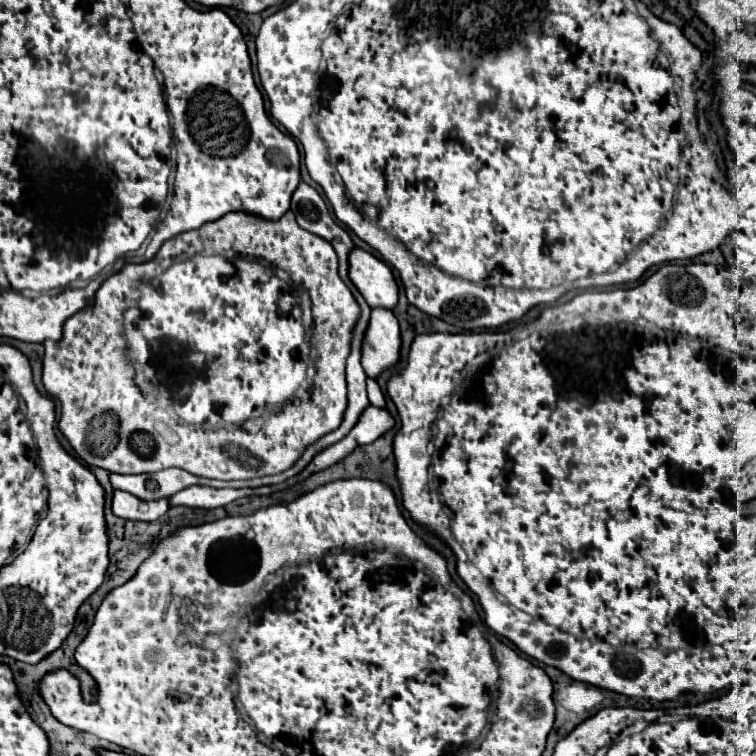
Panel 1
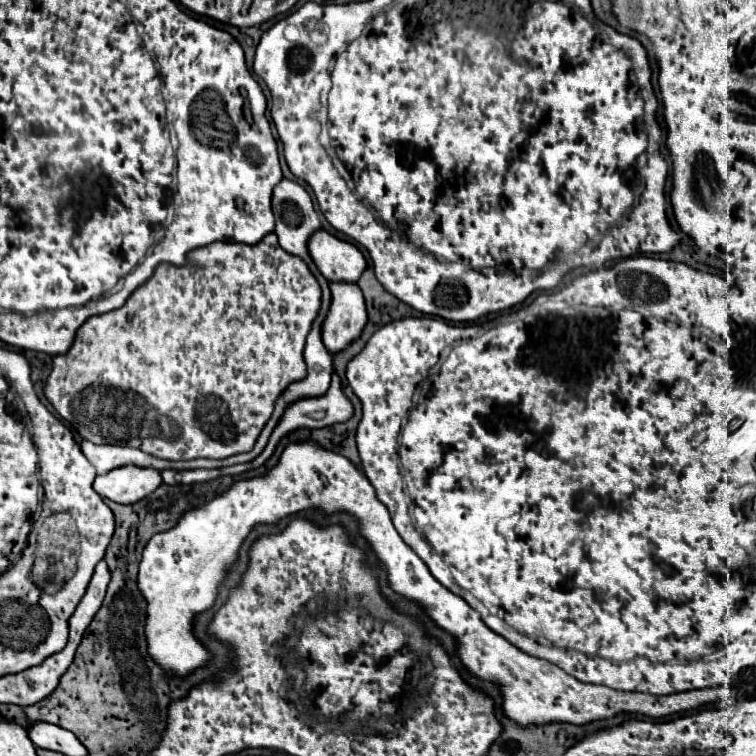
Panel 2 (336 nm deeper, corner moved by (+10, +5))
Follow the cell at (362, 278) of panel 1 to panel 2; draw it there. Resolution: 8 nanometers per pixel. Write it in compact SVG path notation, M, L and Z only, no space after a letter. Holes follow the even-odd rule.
M323 228L309 238L307 246L315 266L329 282L357 282L365 270L365 258L357 246L347 240L339 240Z

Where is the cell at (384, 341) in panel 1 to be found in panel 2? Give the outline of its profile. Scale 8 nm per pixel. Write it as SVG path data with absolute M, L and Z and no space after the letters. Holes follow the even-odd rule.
M329 282L331 306L321 326L321 338L325 348L335 354L361 336L367 322L365 300L357 284Z

